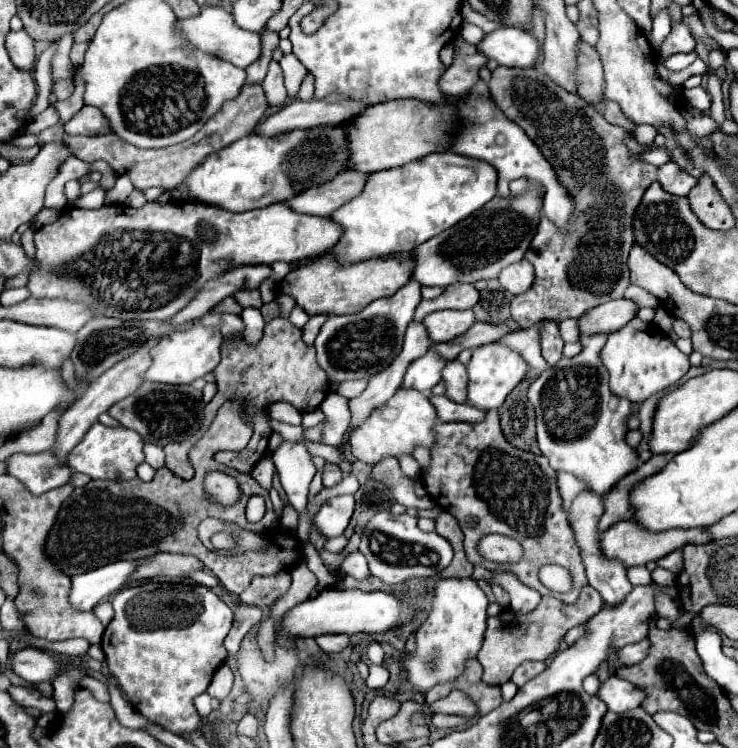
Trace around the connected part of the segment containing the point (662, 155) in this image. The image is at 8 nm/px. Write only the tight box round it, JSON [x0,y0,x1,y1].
[642,149,670,167]

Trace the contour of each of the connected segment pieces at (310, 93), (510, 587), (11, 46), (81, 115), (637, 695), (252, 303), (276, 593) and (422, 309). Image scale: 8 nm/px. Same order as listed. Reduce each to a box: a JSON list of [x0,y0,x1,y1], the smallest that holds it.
[[298,75,314,101],[492,571,540,613],[6,31,36,71],[64,105,110,135],[598,675,644,713],[234,289,262,309],[238,571,290,607],[414,283,480,321]]

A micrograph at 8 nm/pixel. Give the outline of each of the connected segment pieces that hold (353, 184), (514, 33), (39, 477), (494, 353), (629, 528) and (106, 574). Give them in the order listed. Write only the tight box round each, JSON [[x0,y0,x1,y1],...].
[[284,171,368,217],[476,27,538,67],[8,453,72,495],[466,343,530,411],[600,521,710,567],[68,561,138,611]]

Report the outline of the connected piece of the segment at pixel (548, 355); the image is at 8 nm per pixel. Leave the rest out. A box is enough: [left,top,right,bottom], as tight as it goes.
[540,321,564,367]

